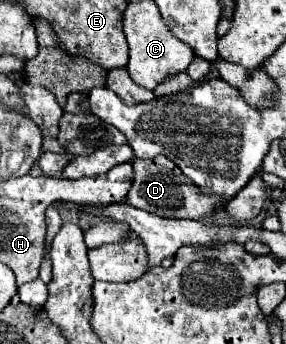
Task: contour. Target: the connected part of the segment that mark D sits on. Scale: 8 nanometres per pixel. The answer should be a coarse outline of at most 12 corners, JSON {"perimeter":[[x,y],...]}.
{"perimeter":[[163,155],[133,159],[127,203],[175,219],[223,209]]}

